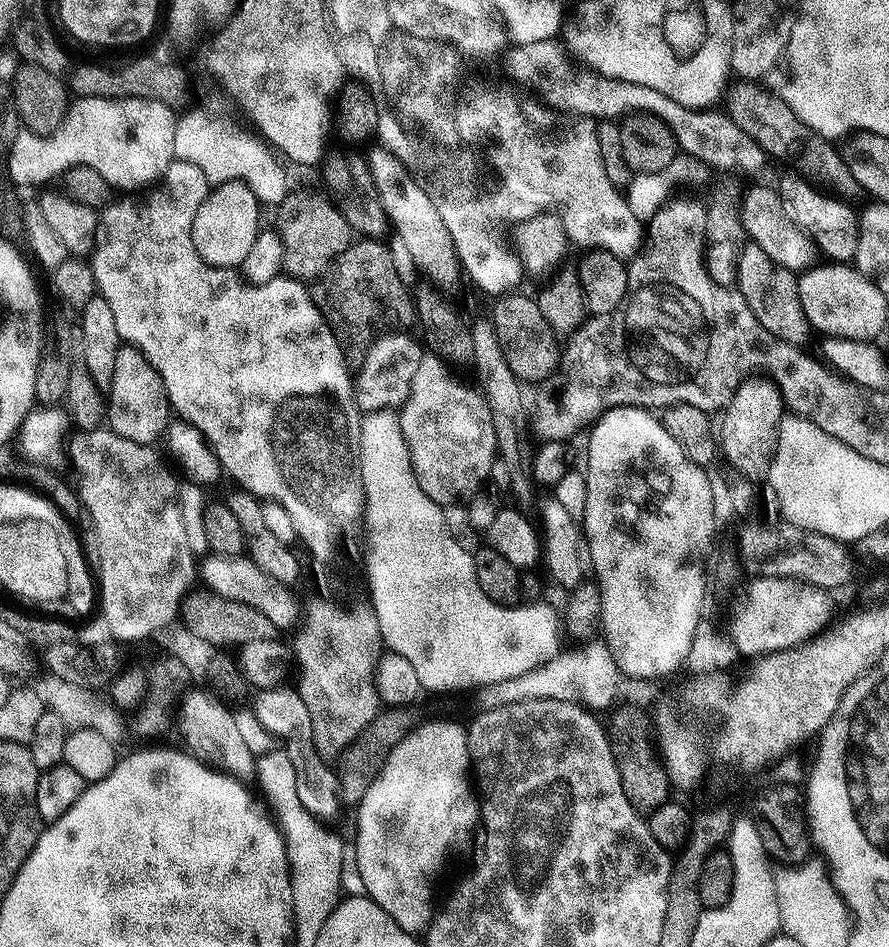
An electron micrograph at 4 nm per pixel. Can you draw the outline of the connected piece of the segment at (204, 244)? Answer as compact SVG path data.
M241 180L215 185L196 211L192 227L194 246L200 257L219 268L235 269L243 265L246 254L250 254L250 246L254 246L254 238L262 230L260 211L262 205L254 190Z

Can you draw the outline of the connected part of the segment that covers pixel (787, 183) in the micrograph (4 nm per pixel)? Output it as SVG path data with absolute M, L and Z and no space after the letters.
M803 175L784 176L778 183L780 201L784 203L784 211L787 212L793 222L812 239L813 245L818 249L821 257L832 262L848 262L856 254L856 230L858 216L851 212L840 200L835 200L827 191L821 190L815 183L809 182Z

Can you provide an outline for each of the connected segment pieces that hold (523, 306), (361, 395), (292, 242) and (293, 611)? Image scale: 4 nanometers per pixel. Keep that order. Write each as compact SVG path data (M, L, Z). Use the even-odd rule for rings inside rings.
M505 294L499 297L493 303L496 305L492 308L490 319L501 344L502 354L516 379L525 385L528 383L536 386L555 374L560 365L562 344L546 318L542 318L542 310L536 305L535 299L531 295L516 295Z
M398 331L393 332L387 336L381 336L379 340L374 341L373 344L369 346L367 352L364 353L363 360L359 361L358 368L360 368L360 373L355 373L354 376L354 395L356 398L356 406L360 409L361 413L377 412L378 410L382 410L383 408L391 408L393 410L396 410L403 406L406 402L406 398L410 394L410 386L414 382L414 374L418 374L418 366L420 365L420 359L426 355L426 352L425 349L422 347L422 344L422 349L420 349L420 344L418 341L415 340L414 337L404 335L408 334L405 334L403 331Z
M308 190L289 191L287 198L275 209L276 224L275 231L280 233L282 238L282 250L284 251L283 271L293 280L301 282L312 282L324 275L332 267L333 260L348 249L348 245L353 243L354 231L343 217L341 209L331 204L324 196L319 196L316 192L304 192Z
M217 554L205 555L199 561L198 576L201 581L204 579L202 584L205 589L227 600L254 606L254 610L266 614L266 618L270 618L270 622L274 622L274 626L278 630L292 628L299 616L301 619L302 608L300 612L300 604L296 601L295 594L292 593L293 589L287 584L280 584L274 578L270 578L250 558Z

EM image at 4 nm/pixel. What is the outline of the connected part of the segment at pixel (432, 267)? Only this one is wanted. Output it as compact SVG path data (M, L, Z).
M383 146L375 147L368 152L368 172L372 175L373 186L376 187L375 198L385 210L395 235L406 242L419 271L424 274L428 272L427 279L431 283L448 290L456 279L461 278L462 267L450 234L446 230L446 222L442 222L434 202L430 202L426 190L418 186L418 182L406 170L406 166L402 166L402 162L394 158L390 150Z

